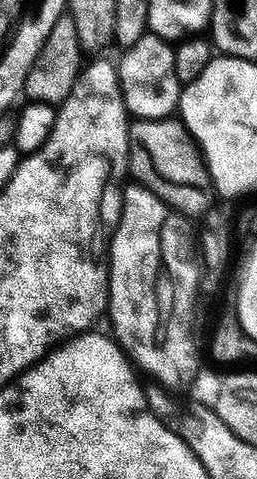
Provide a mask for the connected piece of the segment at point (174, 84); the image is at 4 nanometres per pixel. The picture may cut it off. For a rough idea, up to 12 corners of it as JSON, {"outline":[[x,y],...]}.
{"outline":[[137,38],[117,60],[123,105],[140,120],[179,107],[175,49]]}

